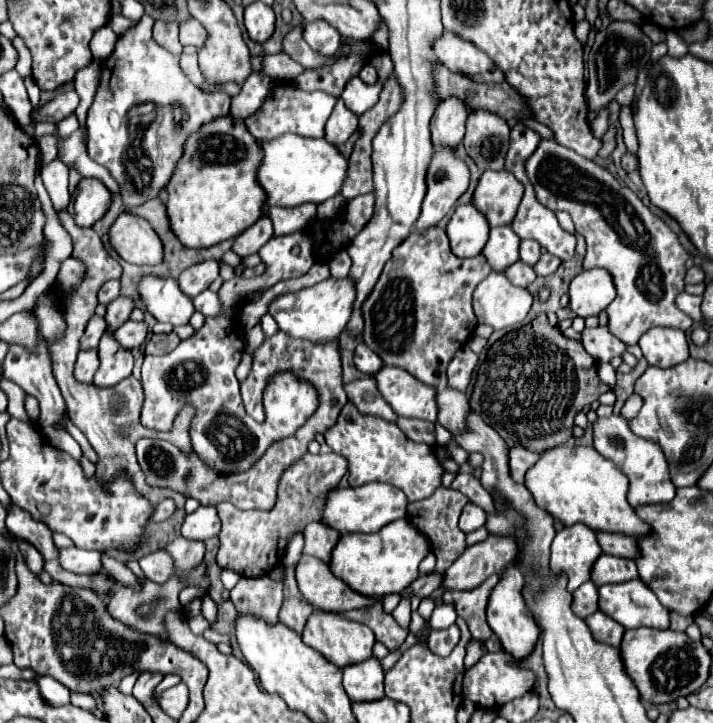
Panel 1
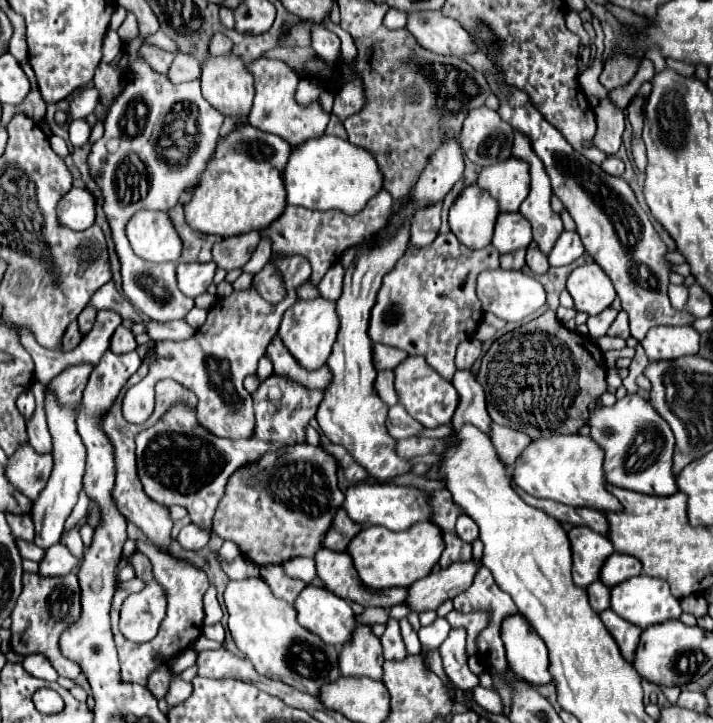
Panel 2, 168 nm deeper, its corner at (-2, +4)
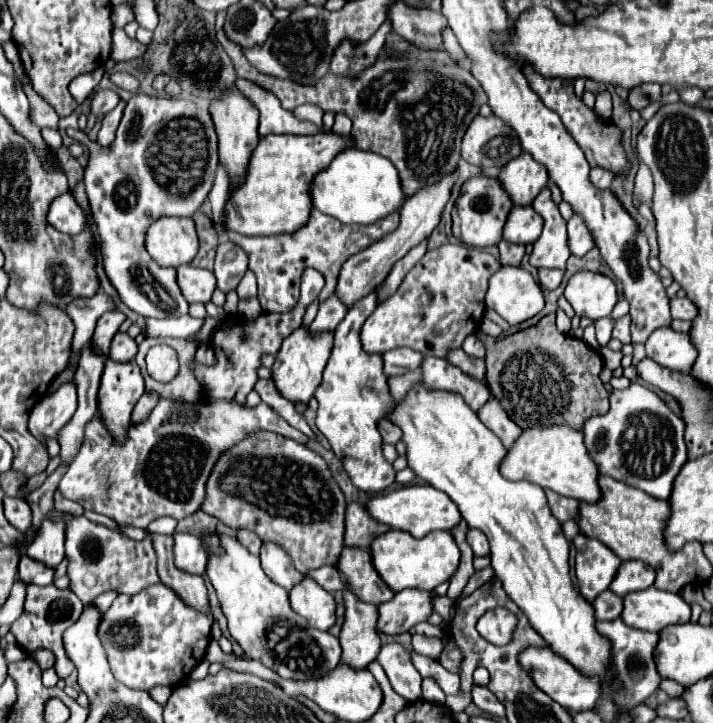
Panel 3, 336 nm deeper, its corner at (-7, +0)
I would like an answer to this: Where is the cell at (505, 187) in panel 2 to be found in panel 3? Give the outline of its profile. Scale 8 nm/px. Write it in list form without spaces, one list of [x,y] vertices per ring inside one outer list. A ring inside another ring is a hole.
[[[522,153],[520,157],[508,161],[508,165],[502,167],[498,181],[502,183],[504,191],[512,197],[514,205],[526,207],[546,187],[548,171],[544,165],[536,163],[532,155]]]

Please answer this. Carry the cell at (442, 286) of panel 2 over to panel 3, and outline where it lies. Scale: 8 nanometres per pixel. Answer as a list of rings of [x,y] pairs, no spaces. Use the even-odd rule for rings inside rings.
[[[448,243],[448,245],[442,245],[440,249],[426,251],[426,255],[408,271],[408,275],[404,277],[396,293],[388,297],[386,301],[382,301],[376,307],[376,311],[366,319],[362,327],[362,335],[360,335],[364,351],[382,355],[396,347],[410,347],[414,351],[420,351],[422,355],[434,355],[434,357],[446,359],[446,355],[452,349],[458,349],[468,335],[478,331],[484,319],[484,311],[486,311],[484,295],[488,289],[488,279],[500,267],[502,265],[494,255],[476,247],[466,247],[462,243],[458,245]]]

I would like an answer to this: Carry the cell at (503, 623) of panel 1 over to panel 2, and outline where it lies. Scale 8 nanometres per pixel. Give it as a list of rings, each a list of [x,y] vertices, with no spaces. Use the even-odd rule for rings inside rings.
[[[519,615],[503,621],[501,637],[505,643],[511,669],[531,685],[547,685],[553,681],[549,673],[549,655],[543,639],[533,635],[527,621]]]

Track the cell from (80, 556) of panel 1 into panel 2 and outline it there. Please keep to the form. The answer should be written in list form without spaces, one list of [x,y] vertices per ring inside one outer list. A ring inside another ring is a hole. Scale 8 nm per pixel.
[[[57,543],[51,549],[47,549],[45,557],[39,561],[39,575],[59,577],[59,575],[73,573],[75,567],[77,567],[77,559],[71,555],[71,551],[63,543]]]

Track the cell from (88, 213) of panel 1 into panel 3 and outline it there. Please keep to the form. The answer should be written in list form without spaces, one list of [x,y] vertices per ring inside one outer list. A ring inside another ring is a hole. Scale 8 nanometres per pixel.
[[[64,193],[52,201],[48,211],[48,223],[62,233],[78,235],[86,229],[86,213],[84,209],[80,209],[80,205],[76,205],[72,193]]]

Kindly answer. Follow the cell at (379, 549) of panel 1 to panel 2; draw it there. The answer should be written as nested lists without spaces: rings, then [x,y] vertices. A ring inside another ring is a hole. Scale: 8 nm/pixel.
[[[419,523],[413,525],[407,531],[389,531],[383,527],[363,527],[359,535],[351,539],[351,545],[347,547],[355,569],[359,571],[361,581],[371,589],[389,589],[389,587],[407,587],[411,581],[417,581],[421,577],[427,577],[433,569],[433,565],[439,561],[441,553],[445,549],[441,529],[431,523]],[[381,583],[407,583],[407,585],[381,585]]]

